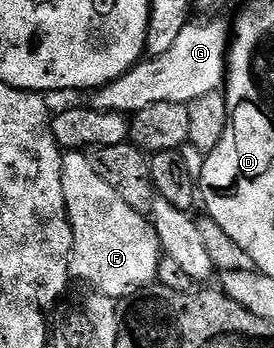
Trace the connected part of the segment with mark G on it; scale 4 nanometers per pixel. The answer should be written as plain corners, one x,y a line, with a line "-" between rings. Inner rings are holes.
206,17
203,23
191,21
184,29
180,29
180,37
176,37
172,49
168,53
143,58
135,63
134,68
128,73
124,73
119,79
106,83
103,87
97,88
93,92
92,102
95,111
115,111
117,115
133,116
135,111
148,109
148,105
157,103
185,103
189,105
196,101
196,97
204,97
204,93
212,93
223,86
226,77
226,60
228,58
228,48
232,38
232,27
229,22
225,23
218,17

